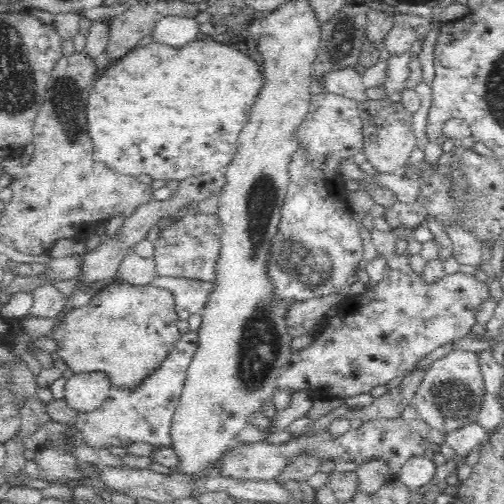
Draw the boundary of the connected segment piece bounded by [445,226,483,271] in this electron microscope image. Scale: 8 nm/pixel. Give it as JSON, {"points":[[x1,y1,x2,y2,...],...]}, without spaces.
{"points":[[461,228,445,229,453,244,453,256,460,265,468,265,471,271,476,271,480,262,482,262,483,244,479,242,468,231]]}

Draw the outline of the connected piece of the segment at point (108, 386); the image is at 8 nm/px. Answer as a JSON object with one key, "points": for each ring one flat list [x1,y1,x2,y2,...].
{"points":[[102,369,79,372,67,380,64,396,72,408,90,412,105,403,113,387,110,375]]}

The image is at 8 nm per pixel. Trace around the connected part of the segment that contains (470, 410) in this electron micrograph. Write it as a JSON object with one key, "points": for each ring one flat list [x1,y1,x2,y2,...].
{"points":[[454,348,443,358,436,359,427,368,426,376,414,395,414,406,420,415,443,433,476,423,488,394,480,364,480,353]]}

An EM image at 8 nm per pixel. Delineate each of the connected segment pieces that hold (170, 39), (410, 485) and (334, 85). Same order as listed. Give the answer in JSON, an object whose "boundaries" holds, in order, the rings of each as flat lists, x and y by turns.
{"boundaries":[[[165,16,155,26,156,42,182,47,200,37,198,22,185,16]],[[413,456,401,467,394,478,399,480,411,493,428,486,434,480,436,464,426,456]],[[346,68,327,75,324,89,328,92,340,94,354,100,358,105,368,103,370,96,362,82,360,74,354,68]]]}

